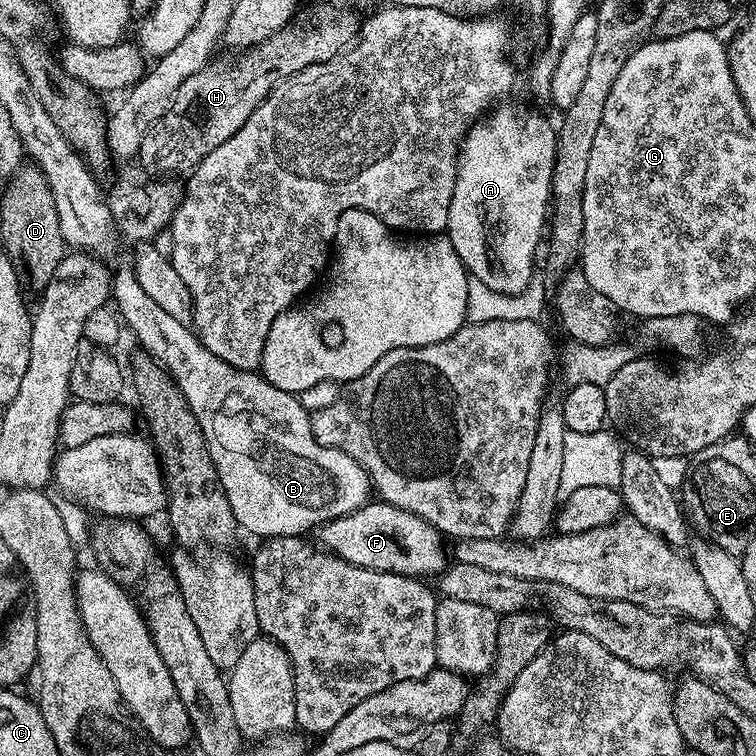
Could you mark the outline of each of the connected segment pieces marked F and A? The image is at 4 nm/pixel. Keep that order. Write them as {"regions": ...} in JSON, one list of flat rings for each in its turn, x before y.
{"regions":[[[369,502,348,516,339,516,315,529,319,547,338,558,366,570,382,570,417,578,439,577,448,567,450,556,444,553,445,537,430,522,393,504]],[[508,103,493,107,490,114,477,120,460,144,460,161,456,164,456,185,454,198,450,198,446,235,471,279,486,282,490,290,516,296,534,279,532,263,536,260,536,247,539,244,541,247,546,236,546,221,550,216,552,199,552,171,556,161,557,129,546,117,520,104]]]}

